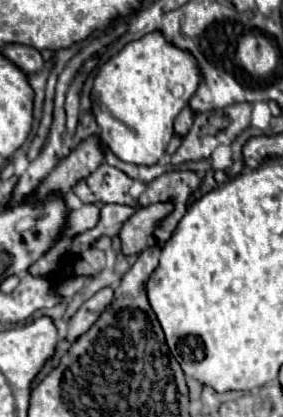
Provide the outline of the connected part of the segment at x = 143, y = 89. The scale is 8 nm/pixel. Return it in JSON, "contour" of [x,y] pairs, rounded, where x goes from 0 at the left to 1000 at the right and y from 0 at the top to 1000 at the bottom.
{"contour":[[[519,79],[484,98],[456,98],[413,132],[343,165],[329,194],[329,233],[357,257],[357,271],[336,271],[343,300],[357,309],[357,338],[428,381],[477,396],[548,396],[583,367],[590,343],[611,329],[611,290],[633,266],[668,247],[682,223],[710,204],[710,165],[696,165],[696,141],[625,108],[597,108],[569,79]]]}

